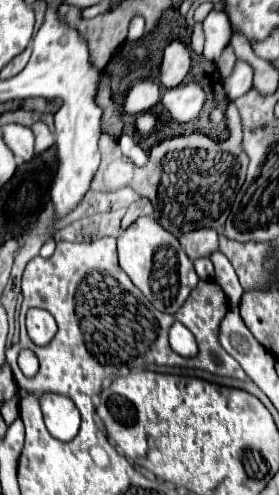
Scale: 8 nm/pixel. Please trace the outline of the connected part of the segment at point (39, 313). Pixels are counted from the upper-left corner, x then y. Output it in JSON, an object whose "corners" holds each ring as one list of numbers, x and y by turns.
{"corners":[[34,308,26,314,26,329,28,336,34,344,44,346,54,337,54,316,48,310]]}

